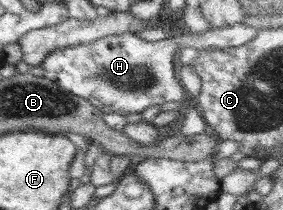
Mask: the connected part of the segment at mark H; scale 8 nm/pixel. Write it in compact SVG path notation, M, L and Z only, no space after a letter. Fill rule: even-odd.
M235 24L227 27L220 27L215 29L210 29L205 33L188 33L183 34L180 39L175 37L167 37L156 42L143 40L137 35L137 33L129 32L122 33L121 35L108 35L107 37L102 37L101 39L96 39L89 43L83 43L81 45L74 45L71 47L64 47L63 49L55 49L51 53L47 54L47 57L42 61L40 66L43 68L44 75L43 77L58 83L65 91L76 95L77 97L82 97L87 101L90 101L95 107L98 107L103 113L118 113L126 117L129 113L142 113L150 105L160 105L162 103L167 103L167 101L178 101L178 102L188 102L190 99L190 94L181 86L181 82L175 78L175 72L173 72L173 57L178 54L178 51L181 47L193 47L198 50L208 49L208 48L217 48L217 49L227 49L230 47L239 47L248 41L251 41L258 34L258 29L251 26L243 24Z

